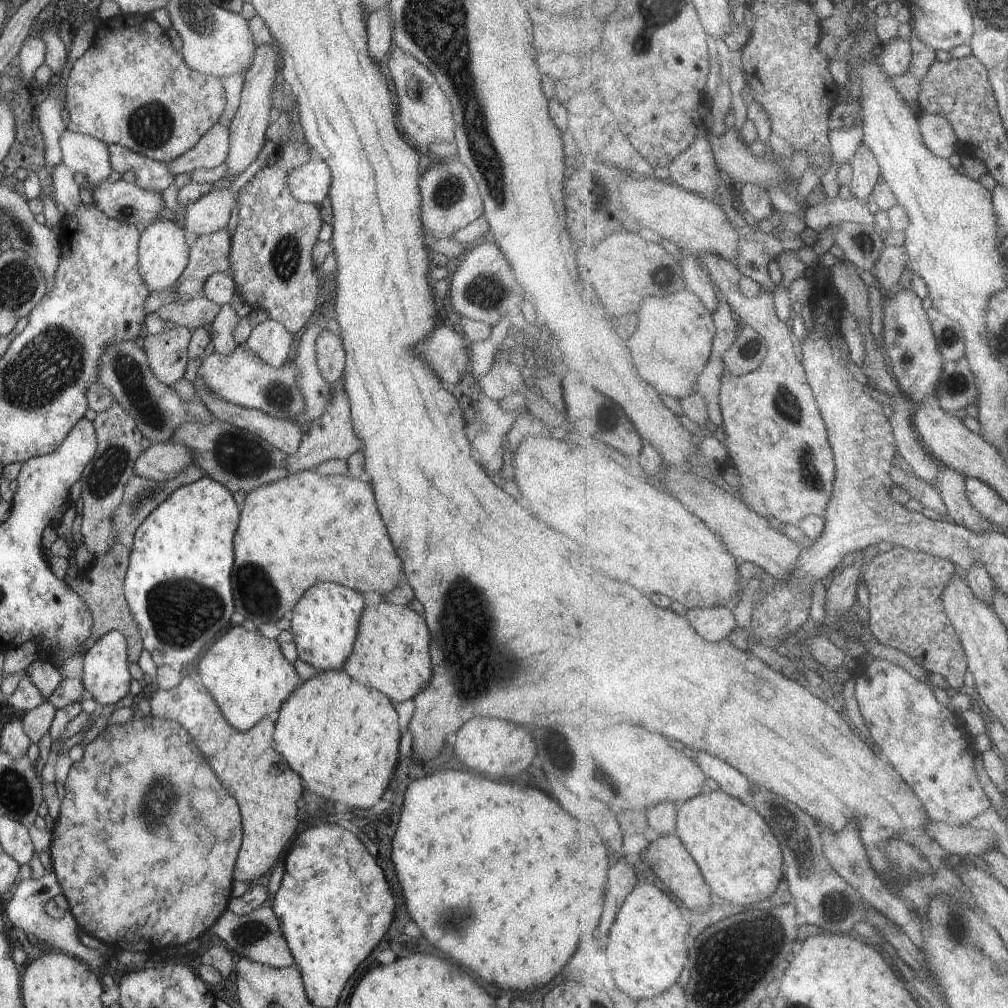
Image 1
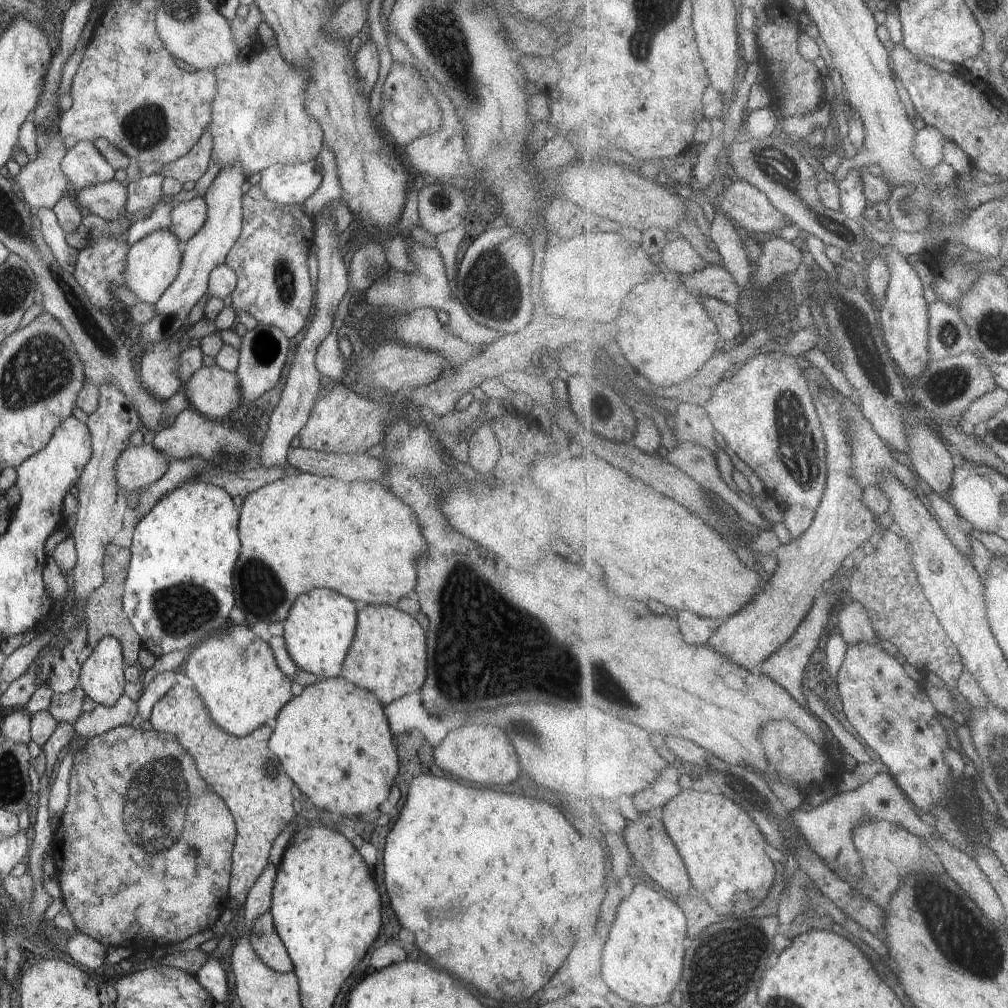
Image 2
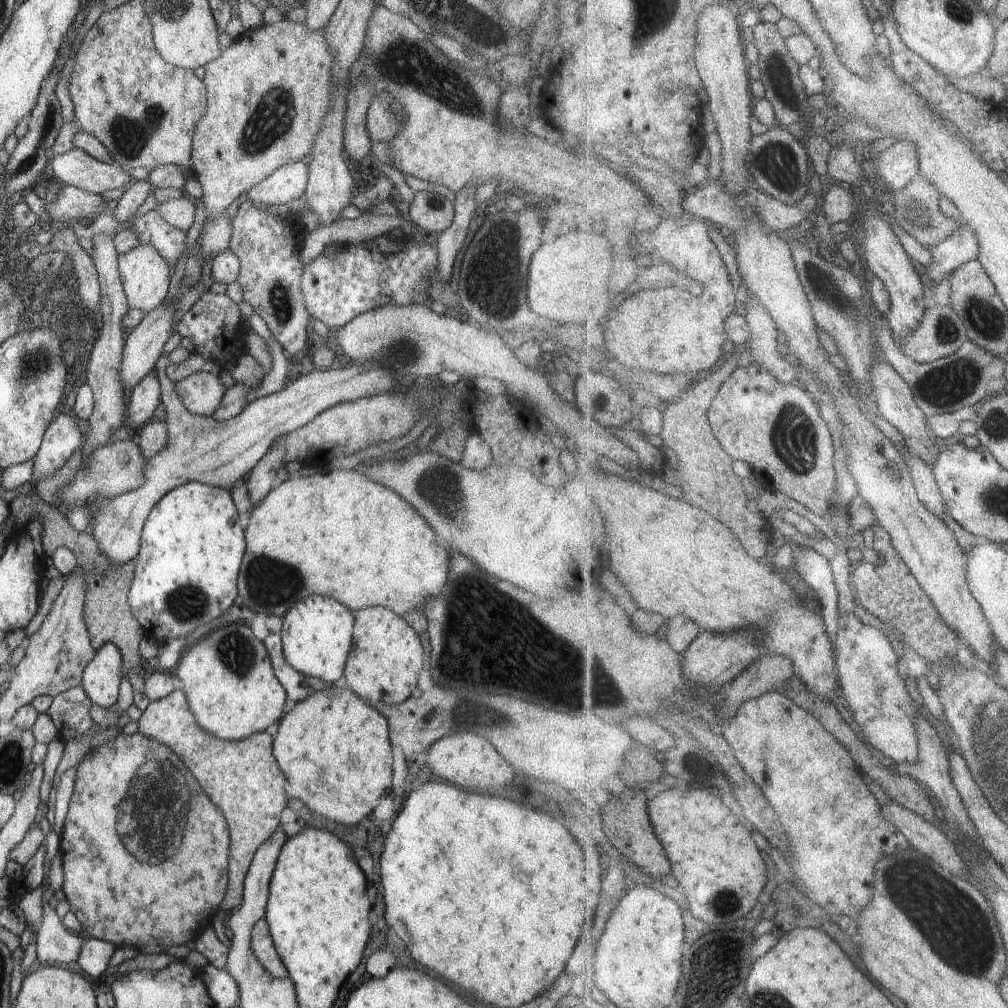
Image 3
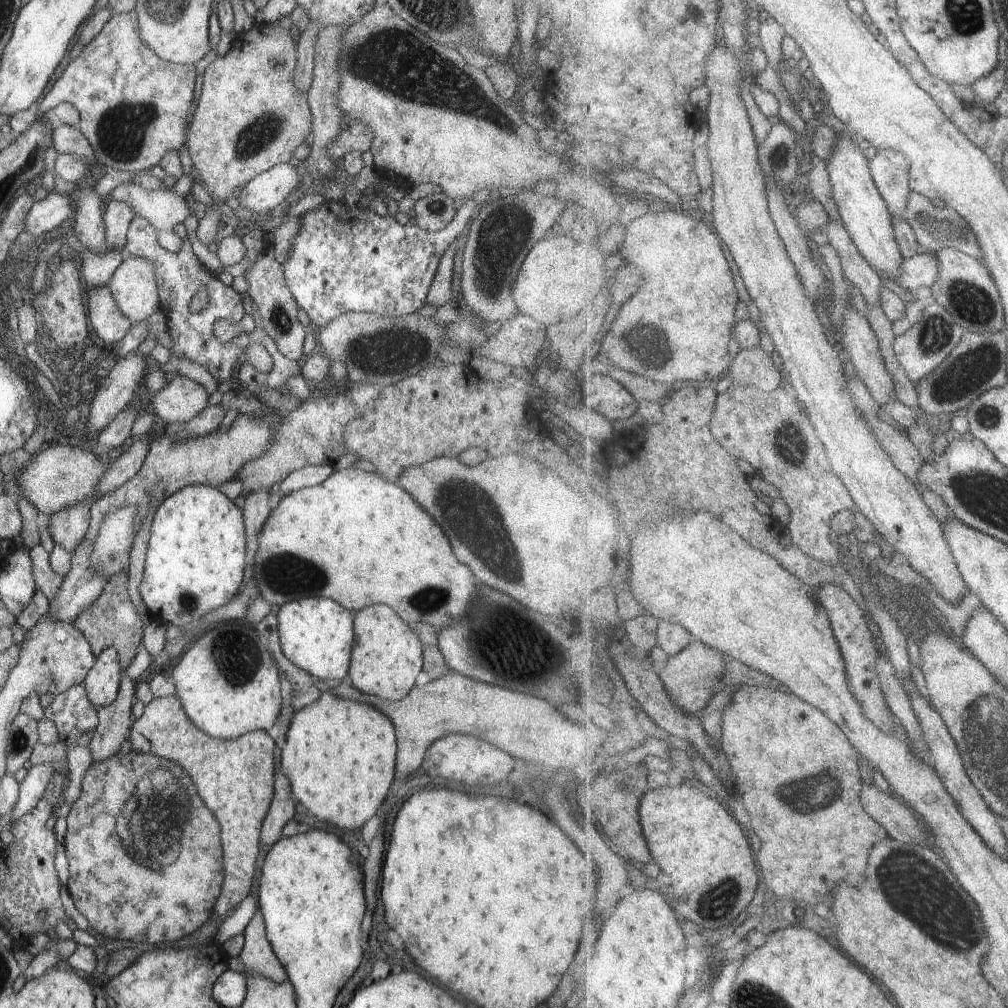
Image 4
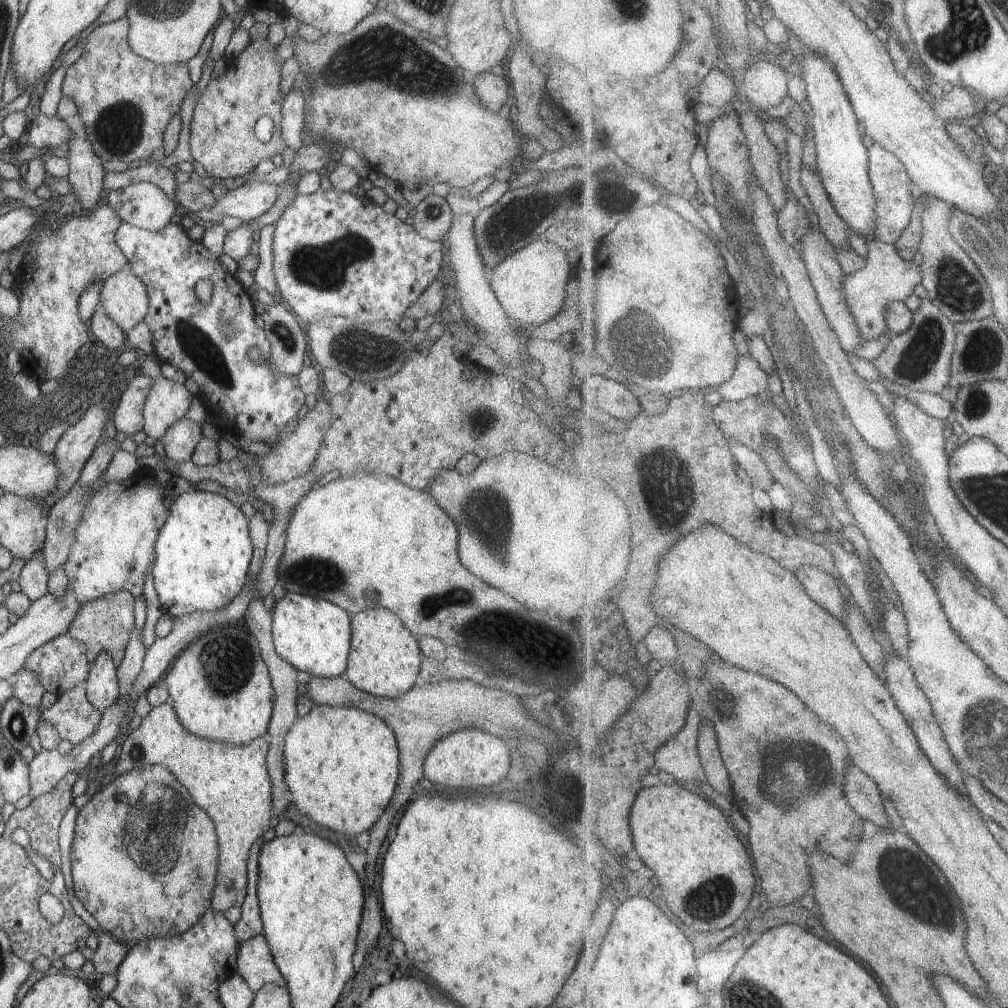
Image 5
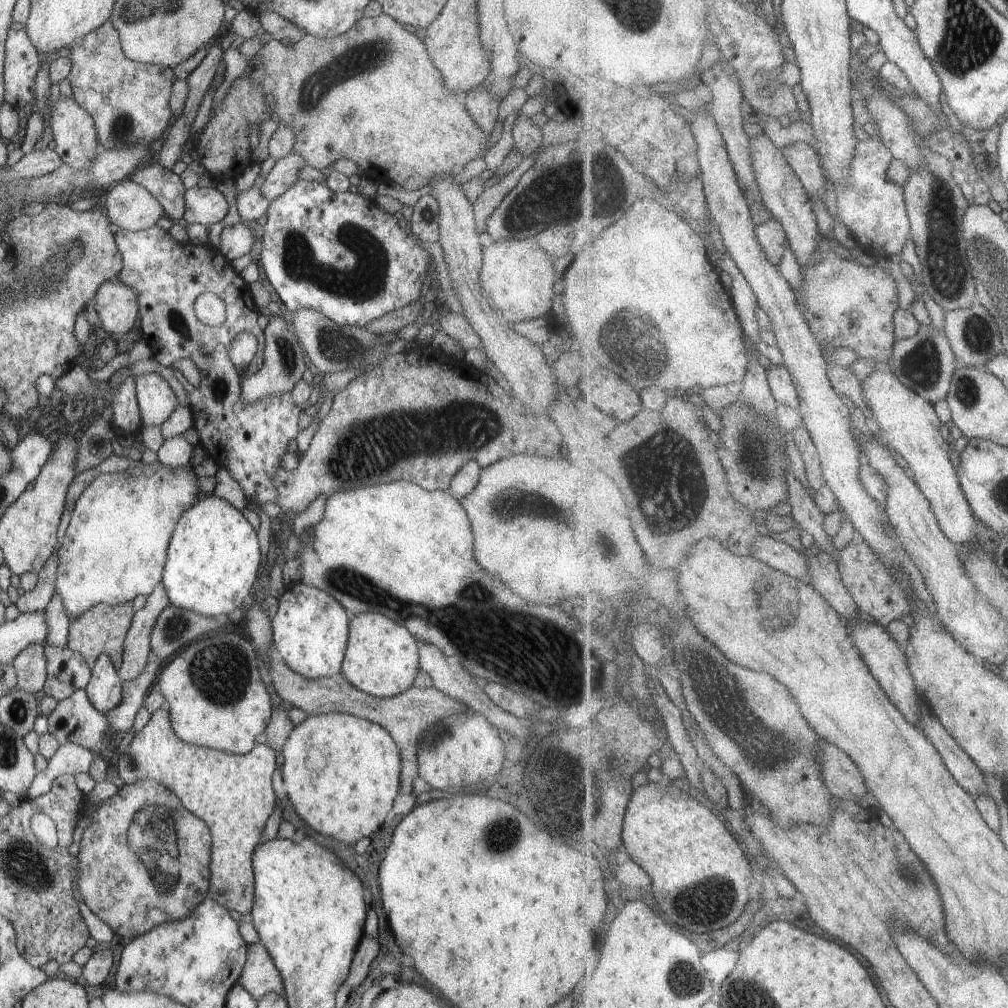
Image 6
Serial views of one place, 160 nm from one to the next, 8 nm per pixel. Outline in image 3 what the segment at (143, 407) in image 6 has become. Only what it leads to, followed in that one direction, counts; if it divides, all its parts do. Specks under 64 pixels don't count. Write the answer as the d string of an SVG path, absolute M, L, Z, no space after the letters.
M197 371L175 383L183 406L194 415L211 417L226 391L217 375Z

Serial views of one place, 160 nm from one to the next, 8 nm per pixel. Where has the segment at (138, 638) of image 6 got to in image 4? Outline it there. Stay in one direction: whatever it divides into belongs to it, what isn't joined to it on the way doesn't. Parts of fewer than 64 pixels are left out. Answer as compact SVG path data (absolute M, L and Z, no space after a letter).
M121 669L119 687L115 700L107 706L97 708L98 724L86 745L91 754L91 762L101 762L116 754L130 732L133 722L132 707L136 690L135 681Z

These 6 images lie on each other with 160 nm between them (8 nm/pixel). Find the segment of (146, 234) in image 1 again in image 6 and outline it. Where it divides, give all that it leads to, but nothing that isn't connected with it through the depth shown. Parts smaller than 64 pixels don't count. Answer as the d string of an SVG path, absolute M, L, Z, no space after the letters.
M115 279L97 288L90 305L99 320L99 334L114 339L124 337L133 328L138 315L135 292Z

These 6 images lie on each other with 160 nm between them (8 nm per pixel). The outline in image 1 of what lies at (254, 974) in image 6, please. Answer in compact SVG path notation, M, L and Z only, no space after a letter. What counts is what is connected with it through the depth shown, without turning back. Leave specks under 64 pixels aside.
M269 906L255 908L245 915L236 915L226 909L219 919L207 930L209 936L225 942L226 948L239 954L241 958L249 958L251 962L269 966L271 970L283 970L294 965L291 952L280 931L280 924Z

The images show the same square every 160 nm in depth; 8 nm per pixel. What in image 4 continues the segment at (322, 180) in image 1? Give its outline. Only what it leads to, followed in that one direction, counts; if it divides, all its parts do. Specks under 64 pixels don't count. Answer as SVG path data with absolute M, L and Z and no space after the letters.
M293 161L274 165L272 168L253 176L241 188L239 205L250 213L268 213L288 194L301 185L302 176L295 174Z

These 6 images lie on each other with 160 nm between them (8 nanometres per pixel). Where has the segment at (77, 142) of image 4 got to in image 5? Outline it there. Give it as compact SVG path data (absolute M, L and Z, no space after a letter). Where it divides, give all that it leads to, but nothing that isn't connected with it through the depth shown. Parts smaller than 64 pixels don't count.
M39 112L27 128L27 146L35 148L60 148L69 140L69 128L63 119L48 117Z

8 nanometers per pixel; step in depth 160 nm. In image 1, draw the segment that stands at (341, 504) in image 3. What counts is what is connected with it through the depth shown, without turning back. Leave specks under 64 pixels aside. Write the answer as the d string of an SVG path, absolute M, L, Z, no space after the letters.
M299 470L284 478L279 478L275 482L267 482L267 484L257 486L257 488L247 493L238 517L237 529L232 537L234 560L232 563L231 586L235 612L243 616L244 620L252 622L256 627L265 623L275 623L286 612L293 609L293 606L301 599L301 594L309 586L313 586L315 582L335 582L335 584L341 584L341 586L357 590L361 594L373 592L377 596L382 596L387 591L391 591L403 577L401 574L401 562L395 555L392 543L389 542L389 536L385 536L385 526L381 524L381 518L379 518L379 512L377 512L375 504L371 484L360 482L358 479L347 475L324 476L313 470Z

